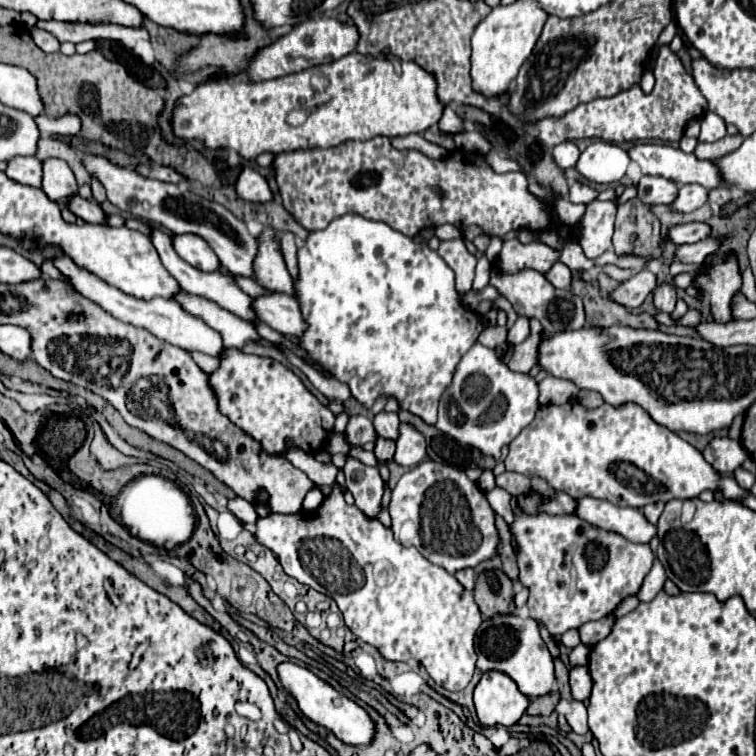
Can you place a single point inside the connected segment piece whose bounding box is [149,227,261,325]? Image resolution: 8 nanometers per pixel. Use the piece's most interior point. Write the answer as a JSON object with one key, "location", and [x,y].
{"location":[221,287]}

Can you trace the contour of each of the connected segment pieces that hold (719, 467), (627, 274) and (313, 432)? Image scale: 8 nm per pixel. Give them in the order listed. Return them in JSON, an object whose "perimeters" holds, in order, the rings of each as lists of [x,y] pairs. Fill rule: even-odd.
{"perimeters":[[[[713,437],[707,447],[703,449],[705,461],[717,471],[717,473],[733,473],[737,467],[741,467],[743,459],[747,459],[747,451],[743,449],[741,441],[733,441],[729,437]]],[[[611,264],[603,266],[602,269],[604,273],[609,275],[611,278],[617,280],[618,282],[628,280],[632,276],[630,269],[621,269]]],[[[227,349],[227,357],[223,357],[221,367],[211,375],[211,385],[219,397],[219,411],[245,433],[255,437],[267,453],[281,455],[287,437],[311,455],[325,449],[335,421],[333,413],[281,363],[247,355],[239,349]]]]}

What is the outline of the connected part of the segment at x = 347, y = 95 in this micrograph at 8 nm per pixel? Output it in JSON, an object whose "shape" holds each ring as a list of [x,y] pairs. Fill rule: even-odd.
{"shape":[[[349,53],[337,61],[309,67],[299,73],[285,77],[251,83],[247,77],[225,79],[225,81],[207,81],[199,85],[191,95],[179,99],[179,105],[173,113],[173,129],[181,139],[201,139],[209,149],[235,149],[243,159],[255,159],[261,153],[285,153],[297,149],[313,147],[335,147],[351,139],[371,139],[377,135],[383,137],[403,137],[409,133],[423,133],[429,127],[437,125],[443,115],[445,103],[437,95],[437,79],[433,73],[425,71],[413,61],[401,61],[401,71],[395,69],[389,57]],[[293,109],[307,111],[303,125],[293,127],[287,123],[287,115]]]}

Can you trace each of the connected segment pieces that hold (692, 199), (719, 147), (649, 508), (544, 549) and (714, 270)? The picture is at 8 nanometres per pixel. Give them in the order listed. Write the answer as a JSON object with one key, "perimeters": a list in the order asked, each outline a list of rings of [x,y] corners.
{"perimeters":[[[[683,185],[679,189],[679,197],[675,199],[675,205],[671,205],[671,209],[681,211],[681,213],[689,213],[699,209],[701,205],[705,205],[709,199],[709,191],[701,185]]],[[[727,135],[715,143],[699,143],[695,149],[695,157],[697,159],[709,159],[709,161],[717,161],[733,151],[737,151],[743,143],[743,135]]],[[[651,503],[651,505],[645,505],[643,507],[643,513],[645,513],[645,517],[647,517],[647,521],[649,523],[653,523],[653,525],[657,525],[657,521],[659,521],[659,517],[661,517],[661,513],[663,513],[663,503]]],[[[519,515],[515,517],[511,531],[519,543],[519,581],[529,589],[527,607],[531,617],[541,621],[551,635],[563,635],[569,629],[579,629],[583,623],[607,617],[615,611],[615,607],[629,595],[635,595],[645,579],[645,575],[653,567],[653,551],[649,545],[631,543],[619,533],[607,533],[599,527],[587,525],[587,521],[575,515]]],[[[713,255],[707,259],[707,263],[711,263],[709,273],[699,275],[695,285],[703,291],[703,295],[711,297],[715,321],[729,323],[731,321],[729,301],[741,289],[741,275],[737,269],[737,261],[735,257],[721,261],[719,255]]]]}

